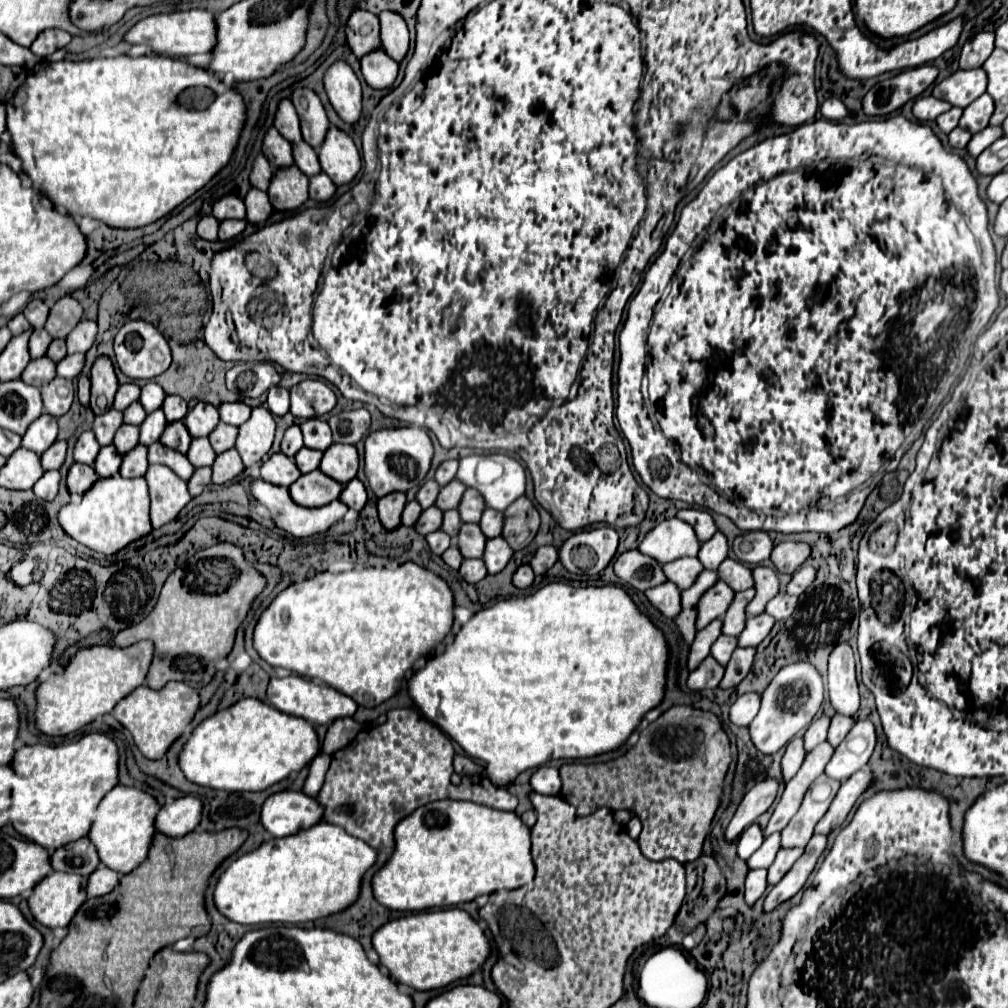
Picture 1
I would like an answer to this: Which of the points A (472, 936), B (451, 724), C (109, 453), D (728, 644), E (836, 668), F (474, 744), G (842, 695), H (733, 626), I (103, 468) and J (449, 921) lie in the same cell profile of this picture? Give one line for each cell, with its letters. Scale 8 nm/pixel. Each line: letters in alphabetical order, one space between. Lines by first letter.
A J
B F
C I
D
E G
H

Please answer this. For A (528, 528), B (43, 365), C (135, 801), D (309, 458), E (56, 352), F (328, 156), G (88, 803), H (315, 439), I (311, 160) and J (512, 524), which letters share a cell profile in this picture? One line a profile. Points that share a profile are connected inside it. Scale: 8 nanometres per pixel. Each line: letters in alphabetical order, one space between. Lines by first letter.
A J
B
C
D
E
F
G
H
I

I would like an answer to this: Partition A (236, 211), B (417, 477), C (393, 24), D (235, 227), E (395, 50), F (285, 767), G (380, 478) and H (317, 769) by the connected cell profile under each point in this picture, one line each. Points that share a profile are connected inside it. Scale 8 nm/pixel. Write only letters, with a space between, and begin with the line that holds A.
A
B G
C E
D
F
H

